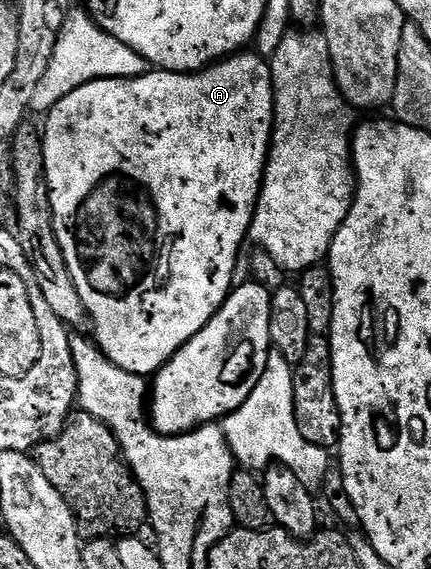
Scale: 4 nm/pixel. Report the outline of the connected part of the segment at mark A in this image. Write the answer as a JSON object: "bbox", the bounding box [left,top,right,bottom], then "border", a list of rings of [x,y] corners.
{"bbox":[42,53,274,377],"border":[[[239,53],[239,54],[237,54],[237,55],[231,55],[231,56],[229,56],[229,57],[227,57],[227,58],[225,58],[225,59],[223,59],[223,60],[221,60],[221,61],[219,61],[219,62],[217,62],[217,63],[215,63],[215,64],[213,64],[213,65],[211,65],[211,66],[209,66],[209,67],[207,67],[207,68],[206,68],[206,70],[204,70],[204,71],[195,71],[195,72],[193,72],[193,73],[179,73],[179,72],[177,72],[177,71],[160,71],[160,70],[157,70],[157,69],[150,69],[150,70],[147,70],[147,72],[146,72],[146,74],[144,74],[144,75],[141,75],[141,76],[140,76],[140,77],[136,77],[136,78],[135,78],[135,79],[97,79],[97,80],[96,80],[96,81],[92,81],[92,82],[91,82],[91,83],[85,83],[85,84],[84,84],[84,85],[80,85],[80,86],[79,86],[79,87],[78,87],[78,88],[76,88],[76,90],[74,90],[74,91],[73,91],[73,92],[72,92],[72,93],[68,93],[68,97],[64,97],[64,98],[63,98],[63,99],[62,99],[62,100],[61,100],[61,101],[59,101],[59,102],[58,102],[58,104],[56,104],[56,105],[55,105],[55,106],[54,106],[54,108],[53,108],[53,109],[52,109],[52,110],[51,110],[51,111],[49,111],[49,112],[48,112],[48,114],[47,114],[47,115],[46,115],[46,116],[45,116],[45,119],[46,119],[46,135],[45,135],[45,131],[44,131],[44,138],[43,138],[43,139],[42,139],[42,144],[43,144],[43,145],[44,145],[44,165],[45,165],[45,166],[46,166],[46,176],[47,176],[47,177],[48,177],[48,189],[49,189],[49,190],[50,190],[50,200],[51,200],[51,201],[52,201],[52,217],[53,217],[53,218],[54,218],[54,228],[55,228],[55,229],[56,229],[56,237],[57,237],[57,238],[58,238],[58,240],[59,240],[59,241],[60,241],[60,249],[64,249],[64,261],[68,261],[68,273],[72,273],[72,281],[76,281],[76,289],[80,289],[80,301],[84,301],[84,305],[85,305],[85,306],[86,306],[86,308],[87,308],[87,309],[88,309],[88,313],[89,313],[89,314],[90,314],[90,322],[91,322],[91,324],[92,324],[92,332],[93,332],[93,331],[94,331],[94,335],[93,335],[93,334],[92,334],[92,339],[93,339],[93,342],[95,342],[95,343],[97,343],[97,345],[98,345],[98,347],[99,347],[99,348],[100,348],[100,349],[101,349],[101,351],[103,351],[103,353],[104,353],[104,354],[106,354],[106,355],[107,355],[107,356],[108,356],[108,357],[109,357],[109,358],[110,358],[110,360],[112,360],[112,362],[114,362],[114,363],[115,363],[115,364],[116,364],[116,365],[120,365],[120,369],[128,369],[128,373],[132,373],[132,374],[133,374],[133,375],[140,375],[140,376],[143,376],[143,377],[153,377],[153,376],[155,376],[155,375],[157,375],[157,373],[158,373],[158,371],[159,371],[159,369],[160,369],[160,368],[161,368],[161,367],[162,367],[162,366],[164,366],[164,365],[165,365],[165,363],[167,363],[167,362],[168,362],[168,360],[169,360],[169,359],[170,359],[170,358],[171,358],[171,357],[172,357],[172,356],[174,356],[174,354],[176,354],[176,352],[178,352],[178,351],[179,351],[179,349],[181,349],[181,348],[182,348],[182,346],[183,346],[183,345],[185,345],[185,343],[187,343],[187,342],[188,342],[188,341],[192,341],[192,337],[196,337],[196,333],[200,333],[200,332],[201,332],[201,331],[202,331],[202,330],[204,330],[204,329],[205,329],[205,328],[206,328],[206,326],[207,326],[207,325],[208,325],[208,321],[212,321],[212,317],[213,317],[213,316],[214,316],[214,315],[215,315],[215,313],[217,313],[217,312],[218,312],[218,311],[219,311],[219,309],[221,309],[221,307],[222,307],[222,303],[223,303],[223,302],[224,302],[224,301],[225,301],[225,300],[226,300],[226,298],[227,298],[227,297],[228,297],[228,296],[229,296],[229,295],[230,295],[230,292],[231,292],[231,290],[232,290],[232,288],[233,288],[233,287],[234,287],[234,286],[235,286],[235,283],[236,283],[236,278],[235,278],[235,279],[234,279],[234,270],[236,270],[236,269],[237,269],[237,267],[238,267],[238,254],[240,254],[240,253],[241,253],[241,251],[242,251],[242,242],[243,242],[243,243],[244,243],[244,244],[245,244],[245,243],[246,243],[246,242],[247,242],[247,239],[248,239],[248,236],[249,236],[249,233],[250,233],[250,223],[251,223],[251,222],[252,222],[252,221],[253,221],[253,220],[254,220],[254,210],[255,210],[255,209],[256,209],[256,208],[257,208],[257,207],[258,207],[258,194],[260,194],[260,192],[262,192],[262,178],[263,178],[263,177],[265,177],[265,175],[266,175],[266,160],[267,160],[267,159],[269,159],[269,157],[270,157],[270,144],[271,144],[271,142],[272,142],[272,140],[273,140],[273,138],[274,138],[274,82],[273,82],[273,81],[272,81],[272,73],[271,73],[271,72],[270,72],[270,64],[269,64],[269,62],[267,62],[267,60],[266,60],[266,59],[265,59],[265,58],[263,58],[263,56],[261,56],[261,55],[259,55],[259,54],[257,54],[257,53],[251,53],[251,55],[246,55],[246,54],[250,54],[250,53]]]}

